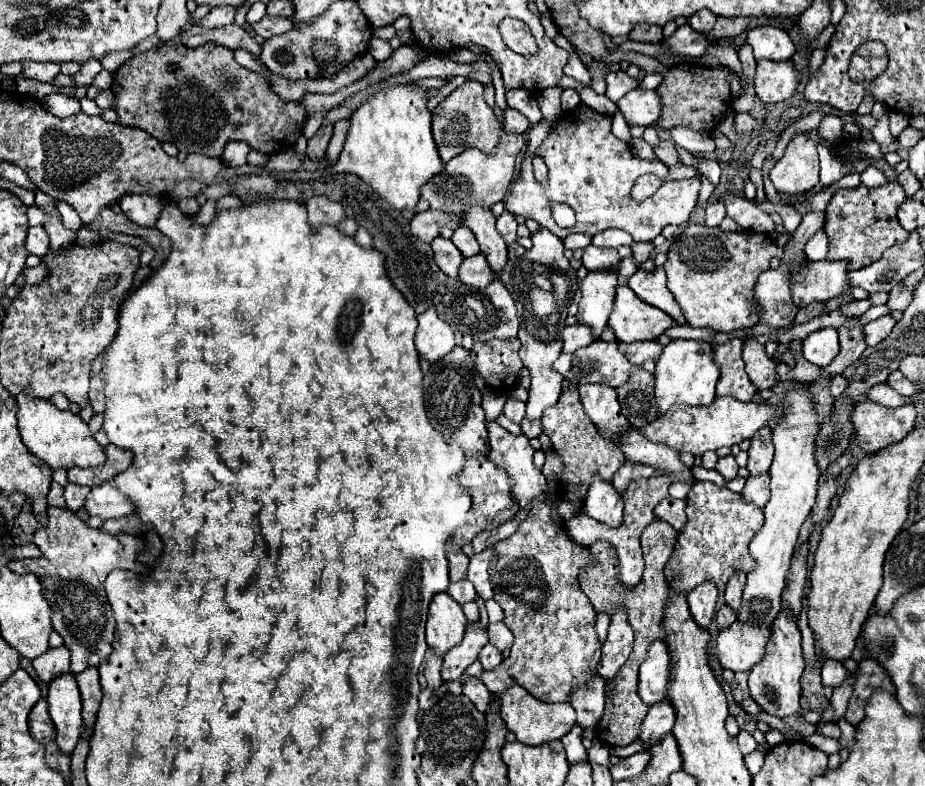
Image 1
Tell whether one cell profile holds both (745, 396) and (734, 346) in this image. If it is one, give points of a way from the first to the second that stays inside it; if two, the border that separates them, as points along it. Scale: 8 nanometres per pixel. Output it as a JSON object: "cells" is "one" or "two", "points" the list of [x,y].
{"cells":"one","points":[[736,390],[736,381],[726,367],[734,353]]}

